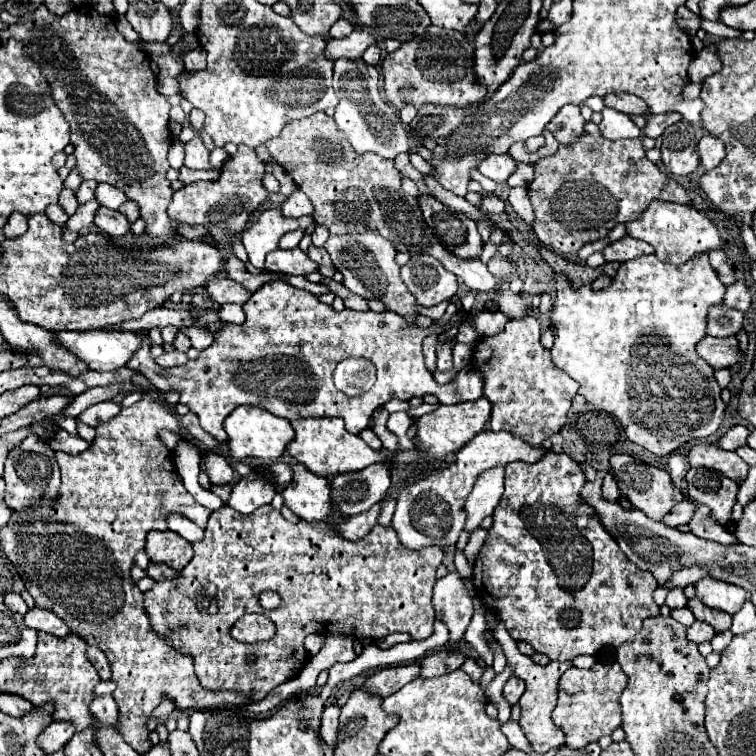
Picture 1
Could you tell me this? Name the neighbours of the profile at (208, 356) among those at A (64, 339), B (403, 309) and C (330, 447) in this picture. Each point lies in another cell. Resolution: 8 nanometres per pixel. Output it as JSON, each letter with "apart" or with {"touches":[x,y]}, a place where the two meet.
{"A":{"touches":[138,348]},"B":{"touches":[401,318]},"C":{"touches":[329,417]}}

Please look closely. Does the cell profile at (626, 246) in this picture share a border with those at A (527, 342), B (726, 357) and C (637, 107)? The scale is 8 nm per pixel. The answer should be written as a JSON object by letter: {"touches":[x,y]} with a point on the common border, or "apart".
{"A":"apart","B":"apart","C":"apart"}

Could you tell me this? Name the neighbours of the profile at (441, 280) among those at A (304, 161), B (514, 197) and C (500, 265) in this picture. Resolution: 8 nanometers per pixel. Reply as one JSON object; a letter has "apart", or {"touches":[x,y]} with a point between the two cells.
{"A":{"touches":[440,263]},"B":"apart","C":"apart"}

